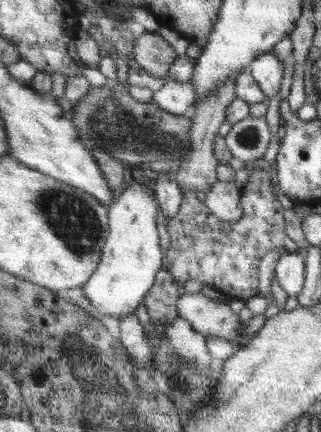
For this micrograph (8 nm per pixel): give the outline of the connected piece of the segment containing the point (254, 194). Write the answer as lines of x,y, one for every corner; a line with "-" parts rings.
257,168
249,172
249,179
247,185
243,187
242,194
243,217
238,222
229,223
211,214
206,203
199,201
195,194
196,192
185,193
177,215
167,220
167,232
170,234
171,242
166,253
165,268
180,286
187,280
200,280
205,285
214,285
214,288
222,294
247,301
258,295
259,263
267,252
279,246
286,252
300,251
297,244
285,236
284,208
280,201
277,202
277,196
273,196
273,188
269,184
265,170

